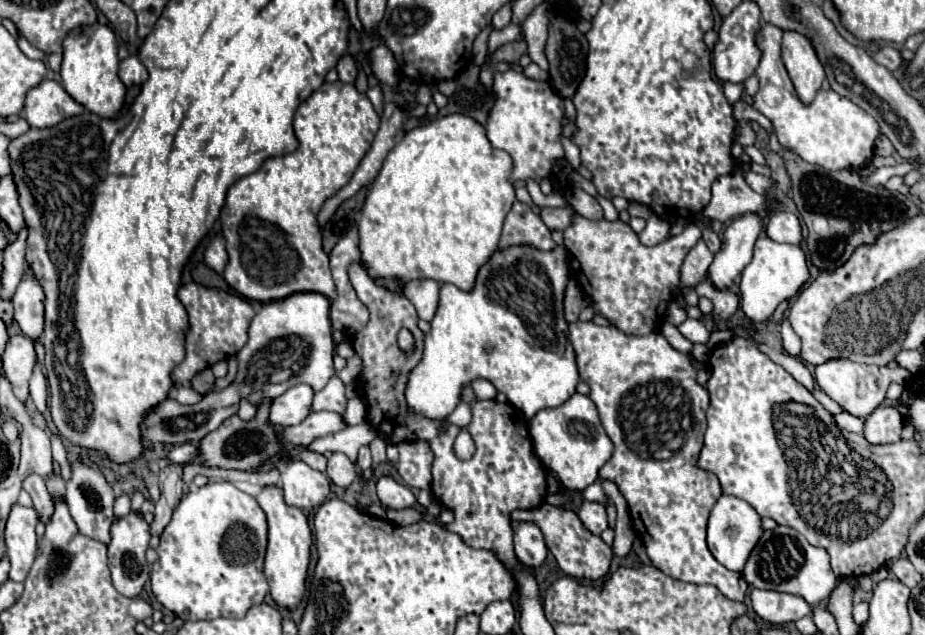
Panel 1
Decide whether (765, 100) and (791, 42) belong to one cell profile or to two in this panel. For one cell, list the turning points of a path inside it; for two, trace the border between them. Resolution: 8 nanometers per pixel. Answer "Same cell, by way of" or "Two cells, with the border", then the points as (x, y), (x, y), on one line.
Two cells, with the border (785, 32), (781, 42), (781, 56), (785, 68), (788, 70), (788, 75), (794, 84), (798, 99), (804, 105), (811, 105), (821, 89)

